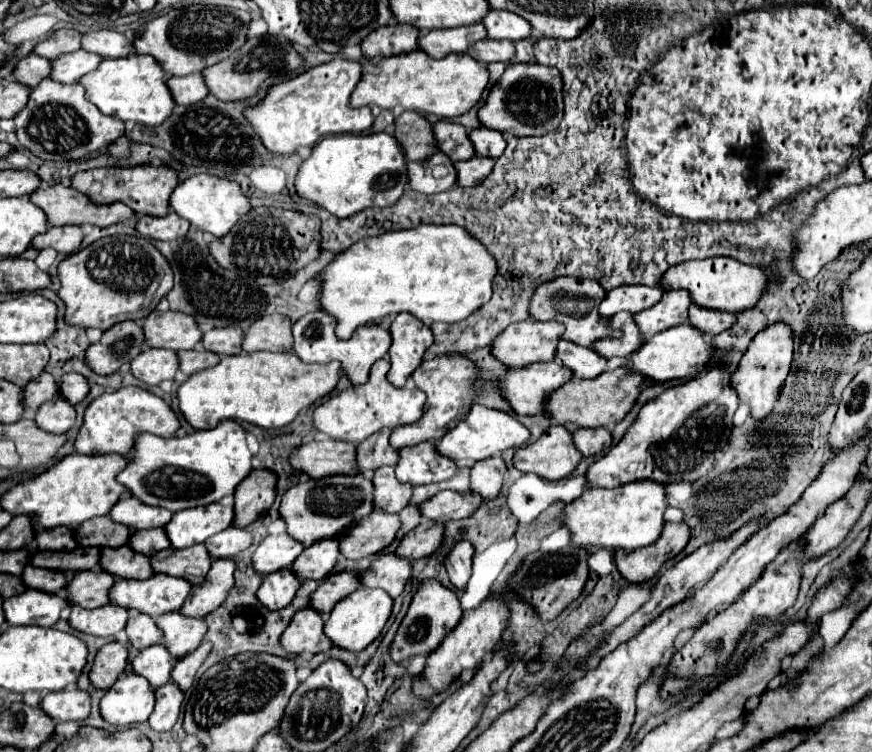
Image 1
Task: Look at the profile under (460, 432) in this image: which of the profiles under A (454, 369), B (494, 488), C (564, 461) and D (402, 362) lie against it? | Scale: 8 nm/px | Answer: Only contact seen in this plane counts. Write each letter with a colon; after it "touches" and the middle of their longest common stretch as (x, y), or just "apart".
A: touches (456, 423)
B: touches (487, 458)
C: touches (522, 446)
D: apart

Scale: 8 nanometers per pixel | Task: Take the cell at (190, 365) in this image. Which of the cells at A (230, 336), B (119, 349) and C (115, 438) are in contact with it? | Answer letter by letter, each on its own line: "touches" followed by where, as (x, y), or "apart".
A: touches (211, 350)
B: apart
C: apart

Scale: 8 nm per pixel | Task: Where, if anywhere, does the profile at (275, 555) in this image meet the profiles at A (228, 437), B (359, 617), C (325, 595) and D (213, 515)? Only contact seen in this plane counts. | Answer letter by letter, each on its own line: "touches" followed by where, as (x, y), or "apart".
A: apart
B: apart
C: apart
D: apart

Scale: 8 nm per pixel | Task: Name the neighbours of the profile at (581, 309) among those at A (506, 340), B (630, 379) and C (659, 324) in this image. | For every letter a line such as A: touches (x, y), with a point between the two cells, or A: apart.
A: touches (552, 320)
B: apart
C: apart

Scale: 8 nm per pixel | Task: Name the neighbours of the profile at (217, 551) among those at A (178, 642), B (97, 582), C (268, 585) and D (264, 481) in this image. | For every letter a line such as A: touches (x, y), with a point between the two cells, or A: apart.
A: apart
B: apart
C: apart
D: touches (239, 526)

